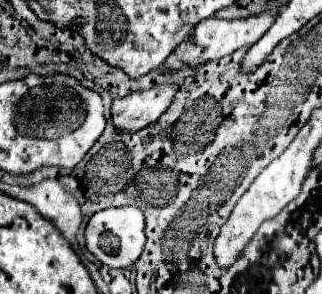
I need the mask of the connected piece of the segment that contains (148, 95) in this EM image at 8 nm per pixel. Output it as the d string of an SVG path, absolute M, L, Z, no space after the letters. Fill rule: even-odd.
M163 84L149 90L131 92L113 100L111 116L117 130L137 132L153 124L173 102L177 84Z

